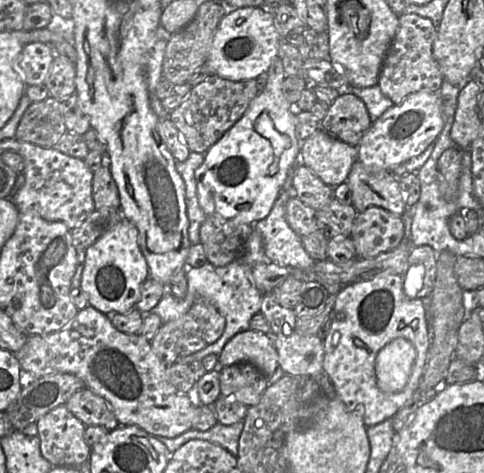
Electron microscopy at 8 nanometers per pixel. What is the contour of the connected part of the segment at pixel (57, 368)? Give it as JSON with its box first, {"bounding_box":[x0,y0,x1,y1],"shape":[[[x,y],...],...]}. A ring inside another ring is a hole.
{"bounding_box":[13,305,201,438],"shape":[[[87,305],[63,329],[50,334],[29,335],[23,347],[13,353],[21,368],[35,377],[69,373],[79,377],[95,394],[103,397],[112,407],[120,425],[136,425],[154,437],[175,438],[194,429],[197,407],[201,405],[193,393],[179,393],[169,382],[168,366],[154,353],[151,342],[141,334],[127,334],[116,329],[109,316]]]}

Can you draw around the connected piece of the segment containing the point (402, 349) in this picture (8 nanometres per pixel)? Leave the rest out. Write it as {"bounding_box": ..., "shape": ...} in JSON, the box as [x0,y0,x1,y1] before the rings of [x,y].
{"bounding_box":[375,338,416,394],"shape":[[[396,338],[377,354],[375,372],[379,389],[388,394],[399,393],[407,385],[416,360],[416,349],[404,339]]]}

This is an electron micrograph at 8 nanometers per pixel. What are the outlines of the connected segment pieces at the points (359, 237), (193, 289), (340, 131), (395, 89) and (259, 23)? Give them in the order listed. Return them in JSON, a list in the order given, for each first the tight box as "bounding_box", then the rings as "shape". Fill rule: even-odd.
[{"bounding_box":[350,206,404,258],"shape":[[[370,206],[357,213],[350,235],[356,258],[375,258],[398,247],[404,238],[404,223],[401,216],[379,206]]]},{"bounding_box":[152,254,263,364],"shape":[[[242,254],[233,262],[223,267],[216,267],[207,262],[201,267],[187,267],[187,293],[183,299],[177,299],[169,291],[165,292],[159,303],[152,309],[157,314],[162,324],[174,321],[186,314],[197,298],[205,298],[216,306],[224,316],[226,326],[222,336],[213,344],[188,356],[180,356],[178,361],[184,364],[192,364],[201,361],[210,354],[220,355],[225,345],[238,333],[250,329],[250,320],[260,313],[263,293],[256,287],[252,275],[253,266],[248,265]]]},{"bounding_box":[321,93,372,146],"shape":[[[341,93],[329,106],[321,128],[336,139],[358,146],[372,123],[367,107],[359,97]]]},{"bounding_box":[378,13,444,105],"shape":[[[415,13],[400,16],[395,39],[383,62],[378,85],[394,105],[401,104],[416,92],[438,92],[444,82],[440,66],[433,55],[437,28],[432,20]]]},{"bounding_box":[207,7,280,81],"shape":[[[271,7],[228,9],[213,37],[207,63],[214,75],[232,81],[256,79],[267,73],[279,53],[280,34]]]}]

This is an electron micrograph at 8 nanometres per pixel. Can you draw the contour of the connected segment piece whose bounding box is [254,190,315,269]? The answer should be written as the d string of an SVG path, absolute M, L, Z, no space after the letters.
M282 190L269 215L254 224L254 230L261 236L264 253L268 260L280 265L298 269L311 267L315 260L305 250L302 237L287 223L286 204L294 191Z

